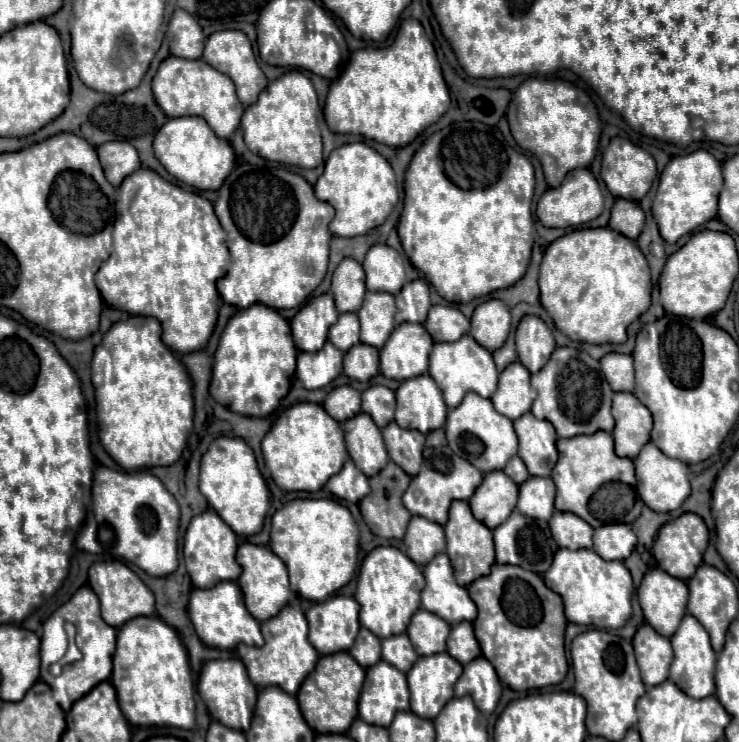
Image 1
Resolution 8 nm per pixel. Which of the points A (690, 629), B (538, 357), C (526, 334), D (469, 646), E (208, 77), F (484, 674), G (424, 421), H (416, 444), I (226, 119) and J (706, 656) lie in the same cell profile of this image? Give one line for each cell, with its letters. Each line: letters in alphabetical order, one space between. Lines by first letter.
A J
B C
D
E I
F
G
H

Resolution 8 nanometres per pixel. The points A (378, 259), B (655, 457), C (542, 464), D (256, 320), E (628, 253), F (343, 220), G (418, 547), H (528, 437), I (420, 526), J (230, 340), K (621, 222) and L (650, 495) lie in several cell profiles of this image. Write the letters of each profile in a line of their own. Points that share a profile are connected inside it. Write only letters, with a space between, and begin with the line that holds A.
A
B L
C H
D J
E
F
G I
K

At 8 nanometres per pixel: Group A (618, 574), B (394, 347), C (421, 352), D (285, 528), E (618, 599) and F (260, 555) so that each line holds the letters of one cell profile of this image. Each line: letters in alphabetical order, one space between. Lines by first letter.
A E
B C
D
F

